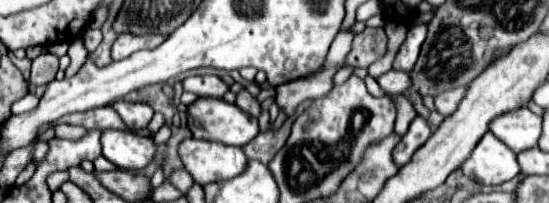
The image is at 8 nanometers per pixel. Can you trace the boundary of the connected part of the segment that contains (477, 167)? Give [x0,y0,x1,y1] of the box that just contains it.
[461,133,521,185]

